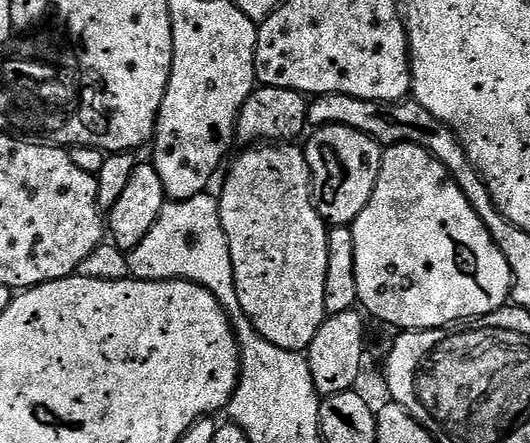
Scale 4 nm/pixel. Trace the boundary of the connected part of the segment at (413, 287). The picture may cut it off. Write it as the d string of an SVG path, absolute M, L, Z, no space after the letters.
M394 143L381 154L380 172L378 181L374 185L374 193L370 197L366 209L362 209L362 213L358 213L358 217L350 226L354 237L354 273L358 281L359 306L369 316L372 314L374 318L381 319L382 322L389 323L392 327L400 327L396 329L401 332L448 329L453 325L460 325L465 321L480 319L484 315L494 313L509 302L512 294L512 274L506 257L502 257L502 249L498 249L498 245L490 237L486 225L480 220L478 213L470 205L470 201L466 201L462 189L458 189L458 185L442 165L442 161L435 159L425 147L419 147L413 143Z

